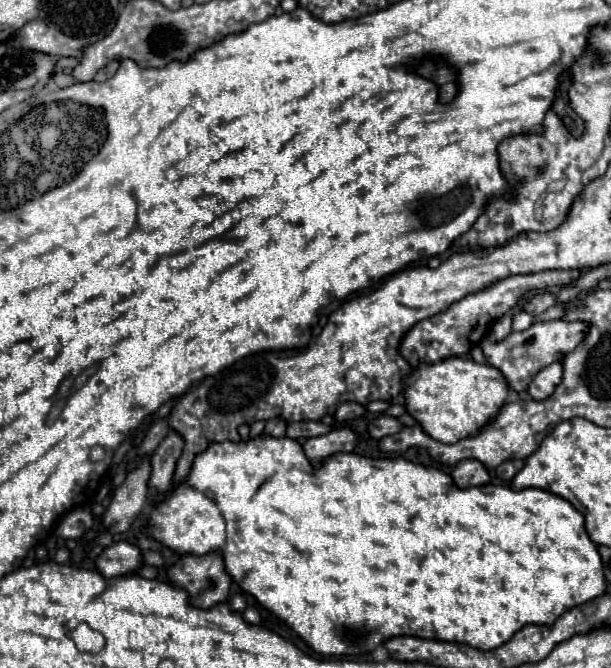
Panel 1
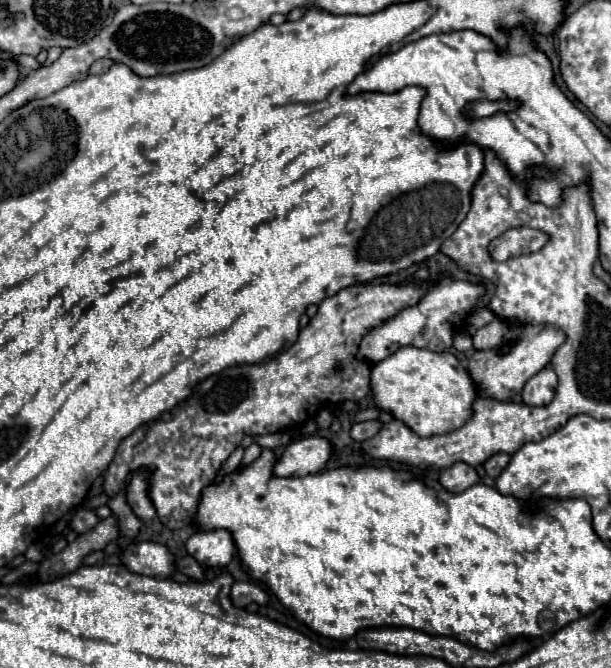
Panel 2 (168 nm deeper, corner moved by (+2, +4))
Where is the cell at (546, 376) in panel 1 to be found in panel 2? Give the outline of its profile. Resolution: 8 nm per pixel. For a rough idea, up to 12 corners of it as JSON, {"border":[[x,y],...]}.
{"border":[[544,368],[524,384],[526,406],[546,406],[558,378]]}

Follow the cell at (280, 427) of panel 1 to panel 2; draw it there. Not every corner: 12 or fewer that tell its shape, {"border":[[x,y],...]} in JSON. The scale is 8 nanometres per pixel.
{"border":[[254,442],[246,448],[240,468],[250,466],[262,452]]}

